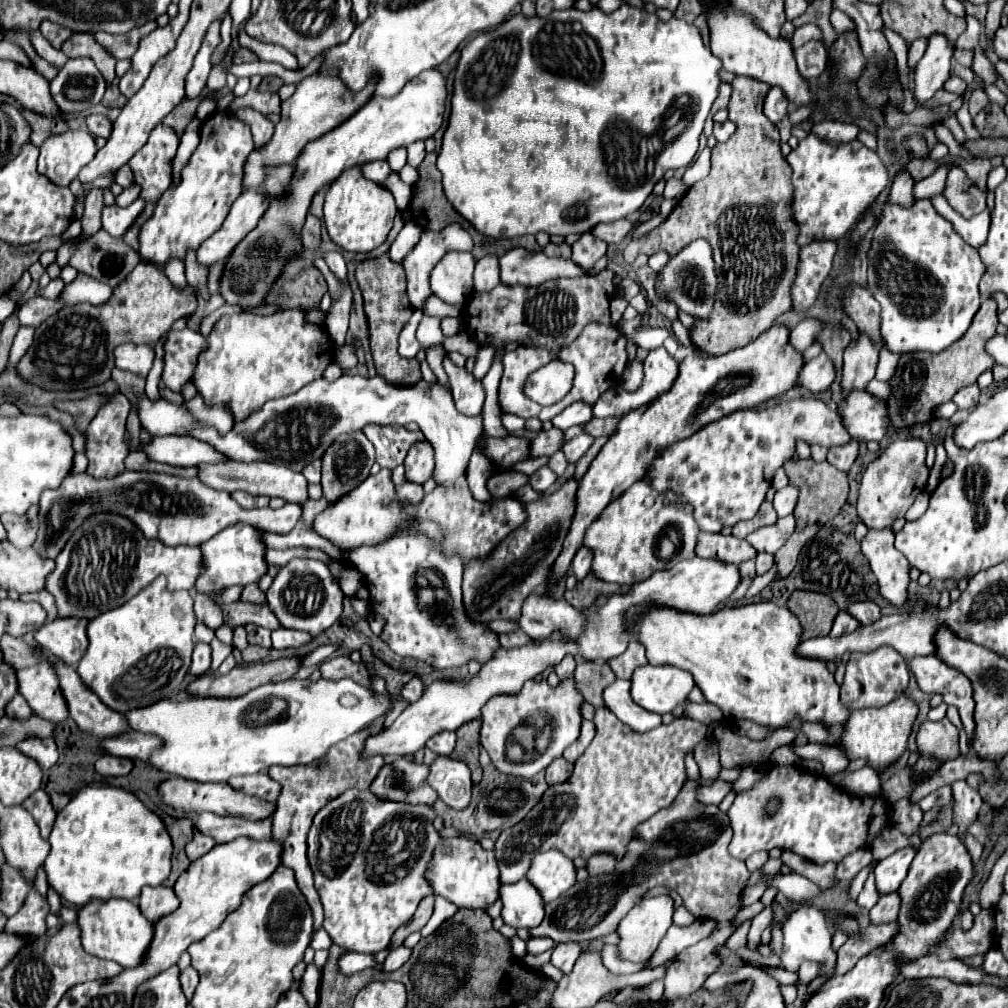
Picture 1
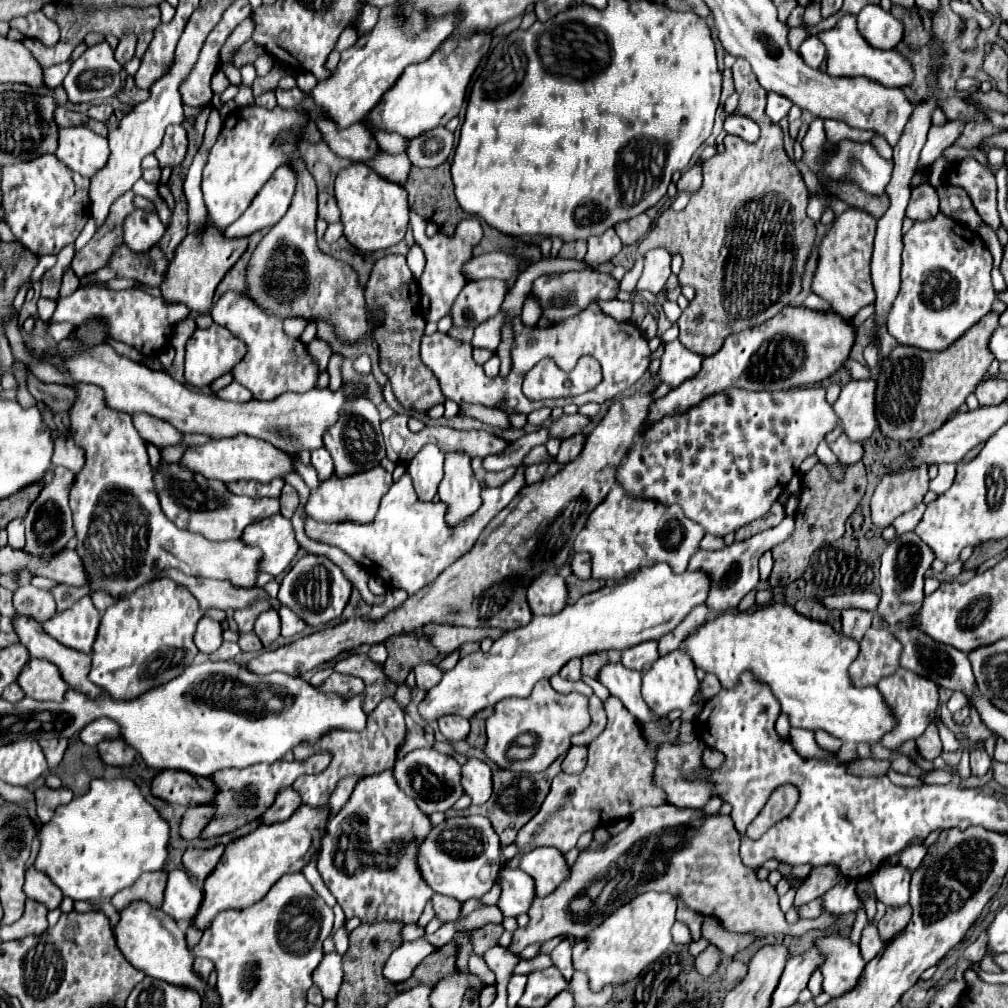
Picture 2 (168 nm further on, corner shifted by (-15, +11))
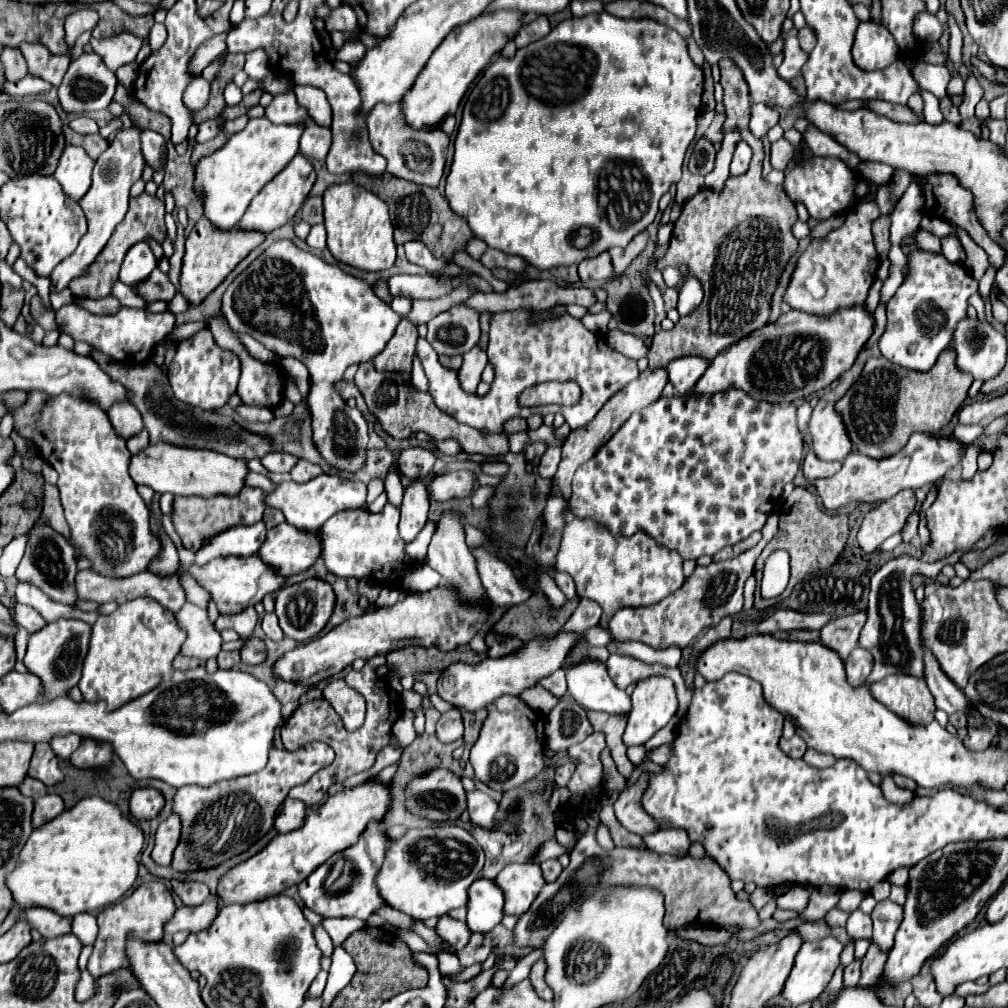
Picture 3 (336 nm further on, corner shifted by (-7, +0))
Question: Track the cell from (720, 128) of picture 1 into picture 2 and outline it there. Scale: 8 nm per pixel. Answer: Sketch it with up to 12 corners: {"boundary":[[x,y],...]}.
{"boundary":[[730,114],[724,130],[732,136],[756,142],[760,128],[744,116]]}

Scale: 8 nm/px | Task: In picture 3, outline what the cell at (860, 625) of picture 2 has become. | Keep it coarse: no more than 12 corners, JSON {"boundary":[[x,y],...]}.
{"boundary":[[864,611],[832,619],[822,643],[848,659],[858,647]]}

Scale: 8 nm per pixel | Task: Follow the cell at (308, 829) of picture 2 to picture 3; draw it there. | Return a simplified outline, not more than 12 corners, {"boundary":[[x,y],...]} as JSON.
{"boundary":[[362,783],[220,877],[218,903],[268,899],[354,845],[390,805]]}

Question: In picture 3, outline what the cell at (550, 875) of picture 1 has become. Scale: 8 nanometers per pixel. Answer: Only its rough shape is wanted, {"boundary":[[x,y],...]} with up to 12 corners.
{"boundary":[[538,863],[506,865],[506,915],[526,913],[546,885]]}

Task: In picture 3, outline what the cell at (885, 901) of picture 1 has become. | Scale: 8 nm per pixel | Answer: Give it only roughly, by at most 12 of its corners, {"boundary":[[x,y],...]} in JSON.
{"boundary":[[870,945],[862,959],[858,985],[872,989],[880,981],[886,955]]}

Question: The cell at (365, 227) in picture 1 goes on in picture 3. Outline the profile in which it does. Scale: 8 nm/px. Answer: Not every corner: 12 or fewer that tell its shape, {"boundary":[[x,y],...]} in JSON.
{"boundary":[[354,181],[324,191],[336,261],[382,271],[396,243],[388,205]]}

